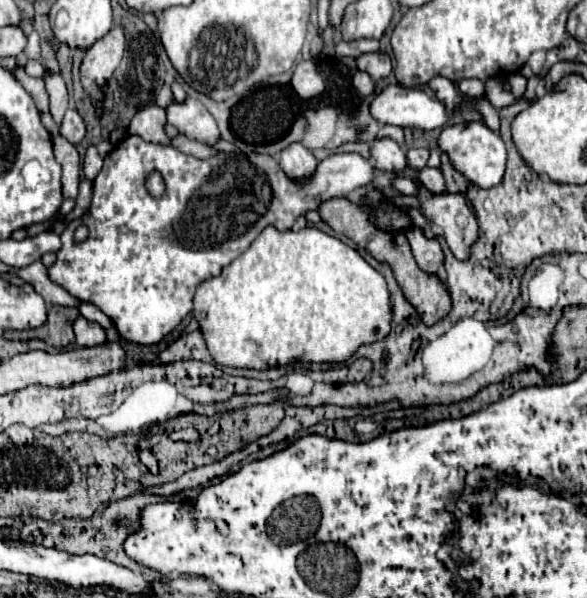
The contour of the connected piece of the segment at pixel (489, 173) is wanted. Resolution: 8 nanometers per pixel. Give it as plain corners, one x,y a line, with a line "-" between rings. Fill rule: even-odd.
467,122
467,124
453,124
443,128
441,136
437,138
439,152
445,152
449,156
451,166
471,184
479,188
493,188
501,184
501,178
505,174
505,160
507,150
499,134
489,130
483,122

